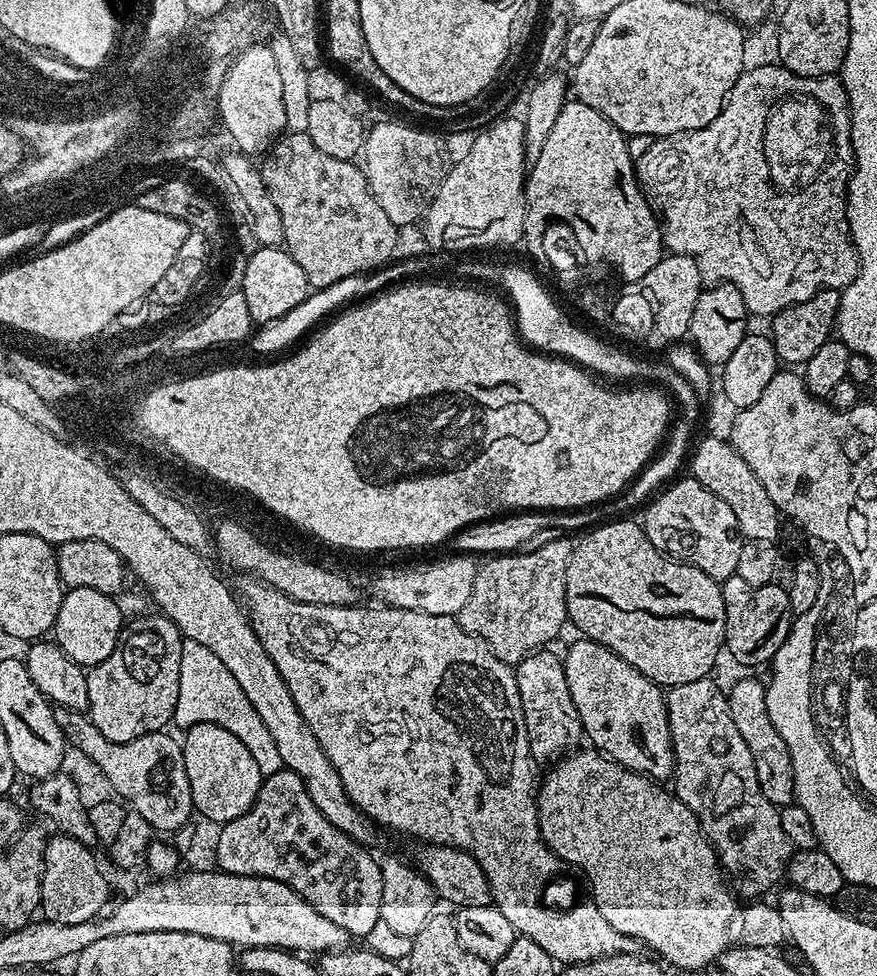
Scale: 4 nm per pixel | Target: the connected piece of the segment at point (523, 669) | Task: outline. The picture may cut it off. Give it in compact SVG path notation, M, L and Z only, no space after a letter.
M552 650L534 651L514 668L518 698L522 698L522 714L526 722L528 754L537 765L543 766L567 756L579 745L576 743L580 736L582 740L578 710L574 698L570 698L570 686L566 686L563 659L548 651Z

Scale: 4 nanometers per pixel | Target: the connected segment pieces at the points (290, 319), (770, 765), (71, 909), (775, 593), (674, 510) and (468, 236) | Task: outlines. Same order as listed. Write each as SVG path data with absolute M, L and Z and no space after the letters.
M404 260L401 264L396 263L389 263L383 268L376 269L375 272L364 272L361 276L342 278L342 282L334 282L334 286L309 291L307 298L298 306L294 306L294 310L290 310L290 314L282 314L282 318L274 318L274 322L259 325L250 337L250 345L252 344L252 348L256 352L280 352L283 348L288 347L288 349L291 349L297 343L295 340L303 332L309 331L308 333L311 333L321 321L331 317L337 310L343 309L353 302L363 302L371 297L378 296L381 292L389 291L393 286L399 286L405 282L412 282L423 277L420 276L424 272L422 261Z
M744 676L726 695L730 706L730 718L734 718L734 727L742 734L742 742L746 742L746 750L750 750L750 758L754 758L754 774L758 774L758 786L762 786L762 794L770 803L777 806L791 804L796 799L794 790L794 762L790 758L790 750L786 750L786 742L782 742L782 734L770 722L770 713L766 710L765 681L755 680L752 676Z
M56 834L56 837L53 835L47 841L44 869L41 874L41 900L39 905L43 919L77 924L78 922L97 919L105 911L104 903L108 900L108 880L104 877L104 872L100 869L100 864L96 861L96 856L92 851L93 849L89 845L84 844L81 840L75 840L73 836Z
M742 577L732 580L732 583L723 582L722 587L726 606L724 648L727 655L729 652L740 664L767 665L778 646L782 646L794 619L791 604L785 603L787 590L777 584L750 586Z
M691 478L679 480L669 483L643 509L644 533L665 556L685 564L693 564L710 578L722 582L732 568L738 567L744 540L740 535L738 518L734 518L734 510L730 510L730 506L726 506L726 502L718 498L718 494L706 490L706 486Z
M512 114L505 115L499 120L495 120L487 128L477 131L476 136L472 140L472 145L464 152L464 157L454 163L447 169L444 178L440 184L440 188L436 192L436 196L429 205L428 210L422 217L422 225L424 224L424 240L432 248L441 248L444 252L472 252L475 248L504 248L507 244L519 245L525 239L524 219L528 213L528 202L524 198L524 189L526 187L526 173L529 171L530 165L526 160L526 146L524 145L524 122L523 119L512 117Z

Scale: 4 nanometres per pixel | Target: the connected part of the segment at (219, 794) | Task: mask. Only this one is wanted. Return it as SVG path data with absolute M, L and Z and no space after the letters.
M193 724L183 733L186 776L189 779L193 809L221 826L234 818L242 818L258 798L262 779L250 750L230 730L213 724Z

